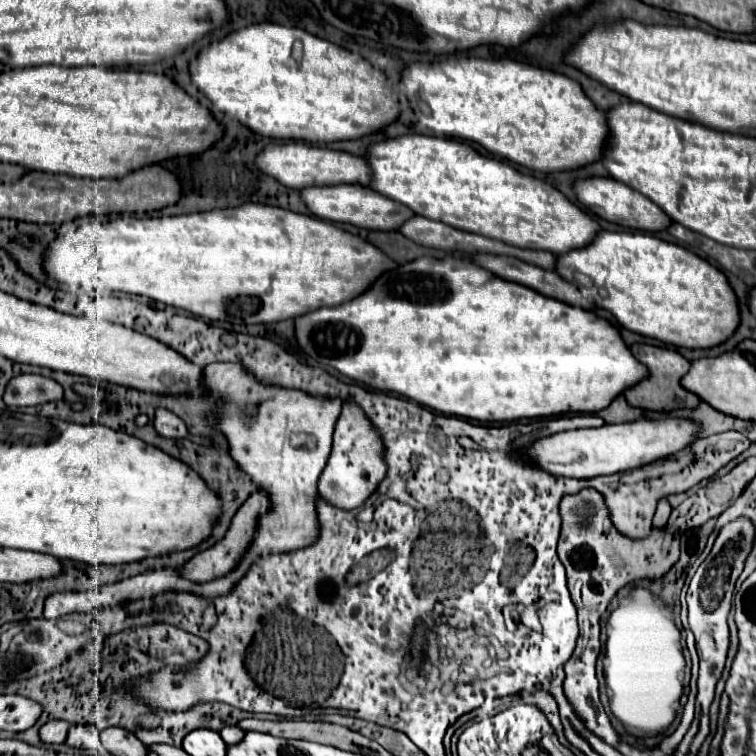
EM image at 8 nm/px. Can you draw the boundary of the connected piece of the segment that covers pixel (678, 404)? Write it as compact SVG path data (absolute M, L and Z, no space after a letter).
M634 344L630 350L636 356L636 360L640 360L650 370L650 378L638 382L634 388L630 388L630 390L624 392L624 396L626 396L626 400L628 400L630 406L642 408L642 410L672 412L672 410L678 410L678 408L690 408L690 410L694 410L702 402L696 394L692 394L692 392L688 392L688 390L682 388L680 378L690 370L690 362L684 356L680 356L676 350L648 346L648 344Z

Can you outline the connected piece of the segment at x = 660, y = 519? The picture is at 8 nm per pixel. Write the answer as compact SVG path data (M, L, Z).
M662 500L658 502L658 508L656 508L656 514L654 514L654 528L664 528L666 522L668 522L668 516L670 516L672 508L668 504L668 500Z

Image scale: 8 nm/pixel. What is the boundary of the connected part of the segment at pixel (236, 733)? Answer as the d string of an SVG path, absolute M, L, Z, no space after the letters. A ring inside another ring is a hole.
M226 726L226 728L222 728L220 730L220 736L222 736L222 740L228 744L228 746L232 746L232 744L238 744L242 738L244 738L244 730L242 728L238 728L238 726Z

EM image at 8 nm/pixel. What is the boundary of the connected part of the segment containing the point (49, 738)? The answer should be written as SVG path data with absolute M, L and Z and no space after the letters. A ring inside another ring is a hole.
M50 720L40 728L40 740L46 744L62 744L68 736L70 724L64 720Z

